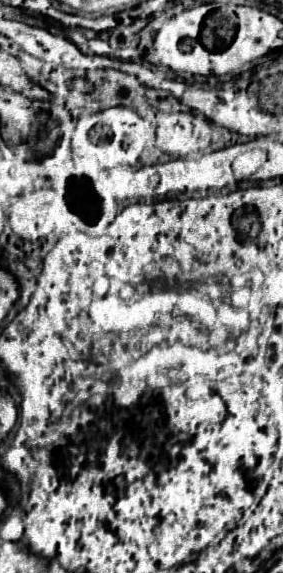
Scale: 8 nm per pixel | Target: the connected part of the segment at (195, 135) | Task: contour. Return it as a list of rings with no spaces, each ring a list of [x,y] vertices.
[[[190,112],[168,114],[158,126],[156,146],[172,158],[184,158],[210,148],[210,132],[212,128],[202,116]]]

